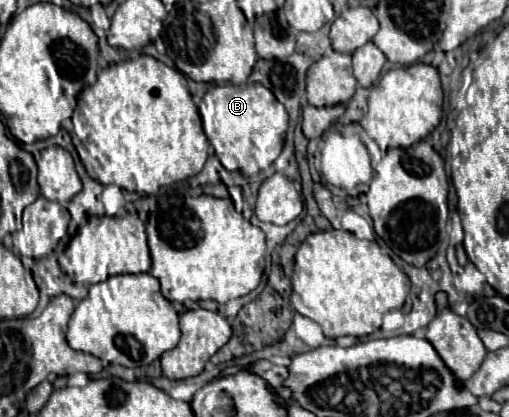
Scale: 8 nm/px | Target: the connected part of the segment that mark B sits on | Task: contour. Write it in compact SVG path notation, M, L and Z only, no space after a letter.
M246 82L238 86L212 86L202 96L198 110L204 122L204 132L228 172L240 170L244 176L254 176L280 156L288 128L288 112L262 84Z

